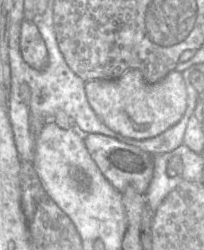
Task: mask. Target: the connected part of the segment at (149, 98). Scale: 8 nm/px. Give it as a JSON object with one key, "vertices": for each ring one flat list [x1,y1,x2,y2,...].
{"vertices":[[128,70,117,79,85,82,85,93,91,108,108,128,136,140,163,133,179,122,187,107,185,82,175,70,155,84,146,82,139,70]]}

